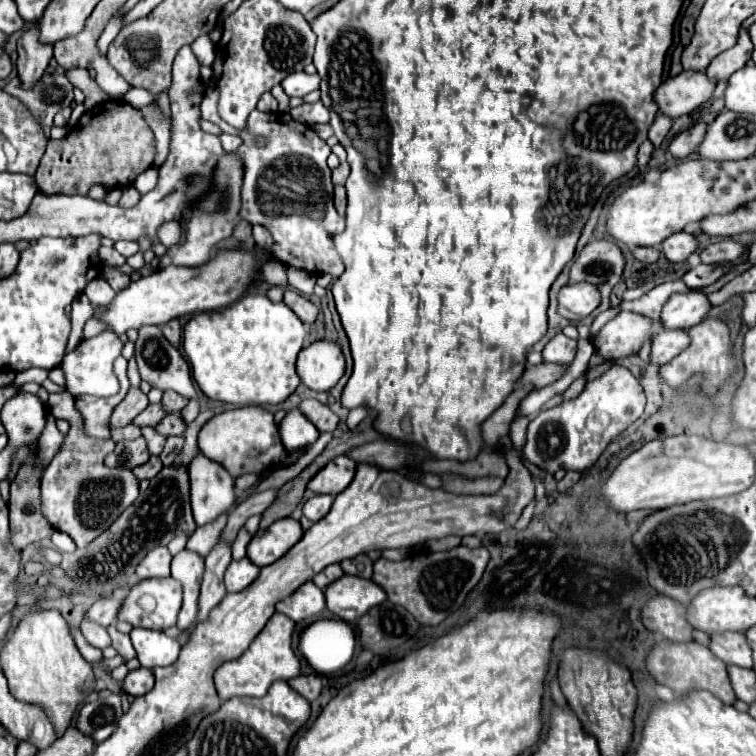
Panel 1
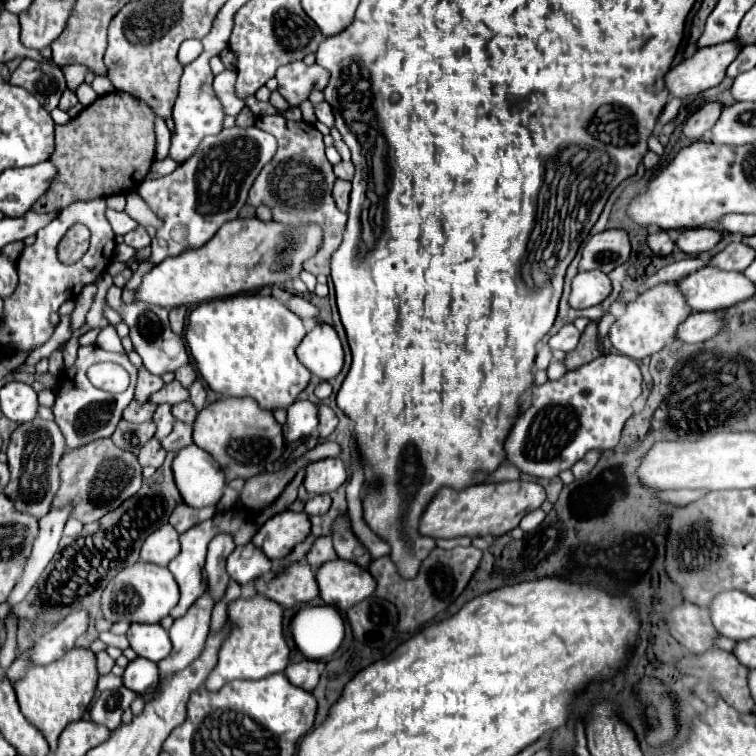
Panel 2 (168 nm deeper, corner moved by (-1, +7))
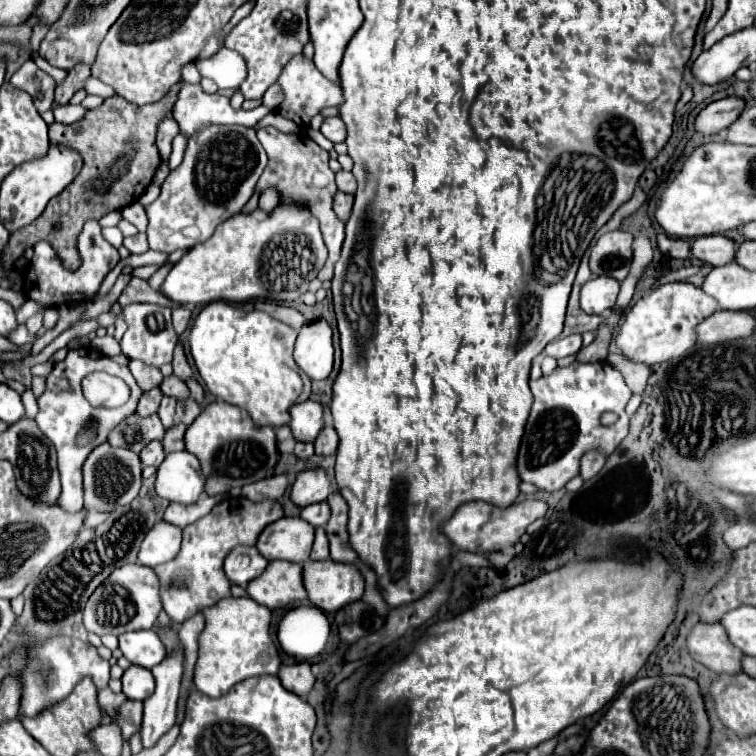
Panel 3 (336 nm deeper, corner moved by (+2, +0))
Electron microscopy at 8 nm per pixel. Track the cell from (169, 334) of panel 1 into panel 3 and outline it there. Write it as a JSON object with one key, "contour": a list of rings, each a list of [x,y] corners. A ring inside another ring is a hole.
{"contour":[[[181,306],[181,308],[175,308],[173,310],[173,326],[175,326],[175,332],[181,336],[185,332],[185,328],[189,326],[189,320],[191,320],[191,310],[187,306]]]}

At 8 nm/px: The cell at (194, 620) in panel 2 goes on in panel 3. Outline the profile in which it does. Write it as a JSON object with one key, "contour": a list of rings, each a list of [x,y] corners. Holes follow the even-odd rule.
{"contour":[[[183,646],[165,658],[161,664],[151,668],[157,688],[153,696],[149,696],[143,712],[143,726],[141,726],[141,740],[143,748],[153,748],[163,734],[171,730],[175,724],[175,708],[179,698],[179,684],[183,676]]]}

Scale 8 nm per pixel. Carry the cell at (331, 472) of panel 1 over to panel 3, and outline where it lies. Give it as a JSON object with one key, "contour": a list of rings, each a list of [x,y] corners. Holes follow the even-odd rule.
{"contour":[[[323,468],[303,470],[297,474],[297,478],[293,482],[291,502],[299,508],[305,508],[309,504],[327,500],[329,494],[331,494],[331,482]]]}

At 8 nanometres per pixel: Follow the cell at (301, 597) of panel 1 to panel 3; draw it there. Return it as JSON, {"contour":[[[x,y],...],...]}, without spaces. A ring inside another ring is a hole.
{"contour":[[[271,560],[263,576],[257,576],[249,582],[247,592],[253,600],[265,604],[271,610],[305,602],[307,592],[303,586],[301,572],[301,564]]]}

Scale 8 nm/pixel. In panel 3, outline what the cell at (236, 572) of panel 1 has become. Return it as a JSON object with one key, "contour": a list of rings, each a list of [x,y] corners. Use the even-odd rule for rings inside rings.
{"contour":[[[239,546],[225,558],[225,574],[233,584],[247,586],[253,578],[261,576],[267,560],[259,554],[255,546]]]}

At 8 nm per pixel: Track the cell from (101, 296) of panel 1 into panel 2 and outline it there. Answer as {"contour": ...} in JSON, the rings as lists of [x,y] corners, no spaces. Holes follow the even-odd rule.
{"contour":[[[112,285],[108,291],[106,291],[106,305],[110,305],[112,309],[116,309],[124,323],[130,327],[130,339],[132,339],[132,345],[134,345],[134,351],[142,357],[144,361],[144,367],[154,373],[154,375],[164,375],[168,371],[176,371],[180,369],[182,365],[186,365],[190,359],[188,359],[188,353],[186,353],[186,345],[182,343],[182,339],[178,335],[172,333],[170,329],[170,323],[168,323],[168,309],[162,309],[162,307],[156,307],[156,305],[144,305],[144,303],[132,303],[132,305],[126,305],[122,307],[122,301],[120,301],[120,289],[116,285]]]}

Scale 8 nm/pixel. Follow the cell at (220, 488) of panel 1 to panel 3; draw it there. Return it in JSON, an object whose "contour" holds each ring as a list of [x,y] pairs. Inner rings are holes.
{"contour":[[[187,450],[167,454],[157,468],[155,492],[169,502],[193,504],[203,494],[203,486],[205,478],[199,460]]]}

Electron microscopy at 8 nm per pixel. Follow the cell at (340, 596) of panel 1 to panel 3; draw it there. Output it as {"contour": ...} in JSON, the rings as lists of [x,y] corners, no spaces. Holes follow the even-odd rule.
{"contour":[[[335,560],[305,562],[303,584],[313,606],[323,612],[337,612],[363,596],[365,580],[357,564],[337,564]]]}

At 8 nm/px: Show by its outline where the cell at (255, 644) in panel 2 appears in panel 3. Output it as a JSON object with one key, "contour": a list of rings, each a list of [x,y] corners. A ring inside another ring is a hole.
{"contour":[[[225,598],[215,606],[203,610],[205,628],[199,634],[199,658],[195,664],[195,688],[211,698],[219,698],[229,692],[237,682],[261,676],[277,674],[281,660],[277,648],[269,638],[271,610],[257,604],[253,598]]]}

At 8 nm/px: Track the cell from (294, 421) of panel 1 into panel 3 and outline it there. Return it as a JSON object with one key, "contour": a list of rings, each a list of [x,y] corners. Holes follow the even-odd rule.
{"contour":[[[307,400],[295,404],[291,410],[291,432],[297,442],[315,442],[323,428],[323,404]]]}

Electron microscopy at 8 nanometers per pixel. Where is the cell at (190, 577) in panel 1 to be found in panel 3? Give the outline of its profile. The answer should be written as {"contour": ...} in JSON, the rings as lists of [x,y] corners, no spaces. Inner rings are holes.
{"contour":[[[243,496],[225,498],[219,502],[207,516],[183,528],[183,542],[179,554],[153,568],[159,576],[159,592],[165,612],[169,614],[173,624],[183,624],[199,610],[217,604],[221,598],[231,596],[231,582],[223,572],[223,560],[231,548],[239,544],[255,546],[263,528],[277,518],[283,518],[283,508],[277,500],[251,502]]]}

